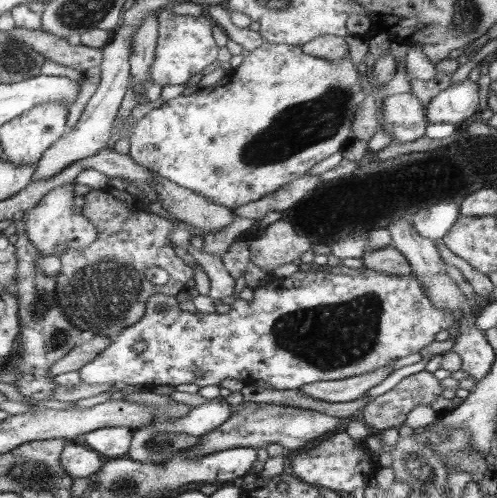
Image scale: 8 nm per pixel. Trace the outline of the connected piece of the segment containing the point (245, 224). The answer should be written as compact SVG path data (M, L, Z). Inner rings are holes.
M234 214L232 224L228 227L224 227L215 233L204 231L202 250L211 255L220 255L220 258L223 258L228 252L228 247L245 232L249 231L254 222L254 219L242 218Z

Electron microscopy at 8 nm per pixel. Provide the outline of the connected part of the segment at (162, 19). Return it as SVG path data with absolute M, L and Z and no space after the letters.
M170 3L156 14L159 18L159 39L154 64L150 74L152 83L158 86L176 86L184 84L194 74L200 72L218 59L218 46L212 38L212 22L209 18L194 18L194 16L178 16L172 12L174 4Z

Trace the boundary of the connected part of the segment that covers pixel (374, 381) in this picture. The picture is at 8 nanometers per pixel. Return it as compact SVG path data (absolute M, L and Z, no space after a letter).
M394 362L363 375L342 380L320 380L320 382L305 384L298 389L324 402L352 402L352 400L363 398L370 388L378 386L392 372L394 372Z

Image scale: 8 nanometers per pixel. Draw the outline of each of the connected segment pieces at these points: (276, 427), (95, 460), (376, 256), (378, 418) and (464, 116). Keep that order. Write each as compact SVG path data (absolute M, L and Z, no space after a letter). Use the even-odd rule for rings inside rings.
M256 400L243 401L240 411L232 413L230 418L218 428L202 435L200 443L184 452L176 450L175 454L184 454L186 458L194 459L196 456L206 456L206 454L231 448L266 448L266 445L270 443L279 444L287 450L298 450L307 442L312 442L324 434L339 432L340 422L342 422L340 417L302 407L257 403Z
M80 440L68 442L64 445L62 464L72 479L90 478L96 474L96 470L100 470L102 455L95 449L89 449Z
M393 245L378 249L368 249L362 256L364 267L376 272L388 273L391 276L407 276L411 266L406 257Z
M420 368L420 372L405 376L393 389L377 396L364 406L361 412L364 415L365 424L374 433L380 433L394 426L402 426L410 410L420 404L432 406L434 400L442 396L444 389L441 380L438 380L432 372L426 372Z
M465 79L451 83L446 90L439 92L430 103L424 106L429 124L452 124L468 120L480 112L478 104L480 85L476 81Z

